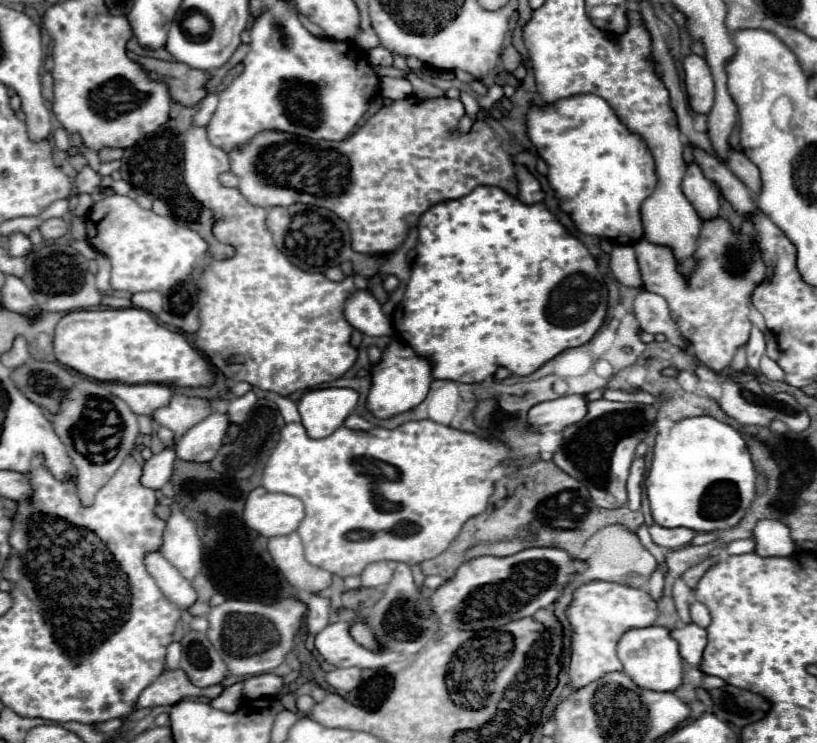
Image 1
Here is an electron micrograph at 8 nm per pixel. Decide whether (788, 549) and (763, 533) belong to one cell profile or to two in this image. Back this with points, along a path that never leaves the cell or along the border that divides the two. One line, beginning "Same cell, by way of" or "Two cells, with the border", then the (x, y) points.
Same cell, by way of (776, 545)

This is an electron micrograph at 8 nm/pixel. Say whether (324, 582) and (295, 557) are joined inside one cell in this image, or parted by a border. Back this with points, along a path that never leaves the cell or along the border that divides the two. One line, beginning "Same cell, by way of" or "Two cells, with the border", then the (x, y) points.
Same cell, by way of (310, 572)

